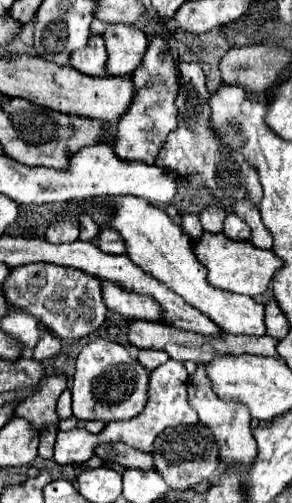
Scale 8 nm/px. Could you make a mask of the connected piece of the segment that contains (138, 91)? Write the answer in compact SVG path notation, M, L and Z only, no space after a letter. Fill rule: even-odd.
M165 30L153 32L141 66L131 74L131 80L135 82L135 96L127 112L119 118L115 134L115 156L119 156L119 160L139 160L145 164L155 164L159 150L167 142L167 136L177 128L179 112L175 106L175 98L179 92L179 68L169 48L169 40L171 34L165 34Z

